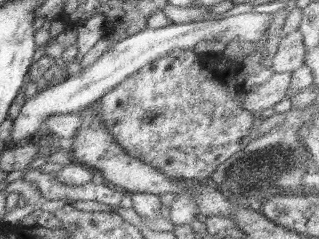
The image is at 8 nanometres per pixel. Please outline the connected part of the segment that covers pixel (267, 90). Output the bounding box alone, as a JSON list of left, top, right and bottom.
[241,68,291,115]

